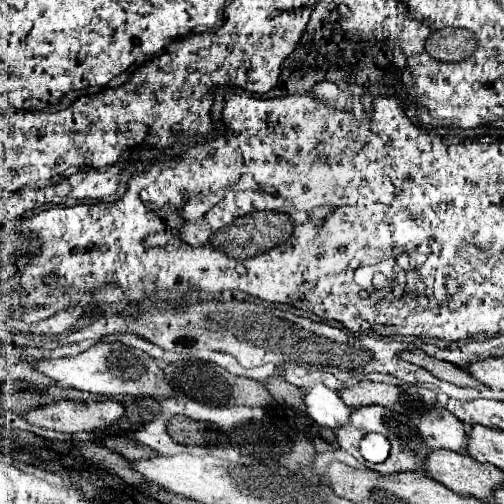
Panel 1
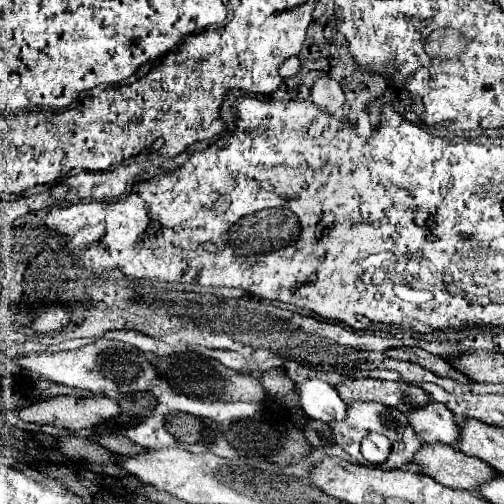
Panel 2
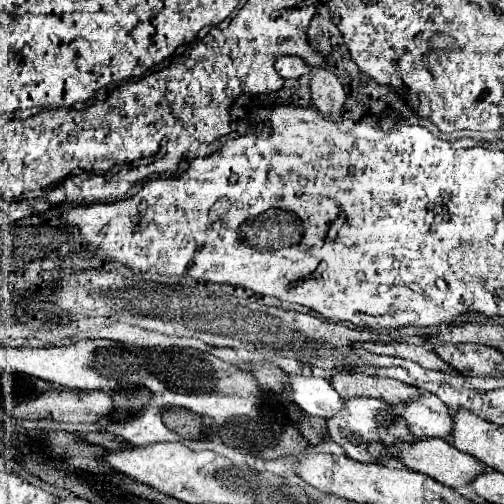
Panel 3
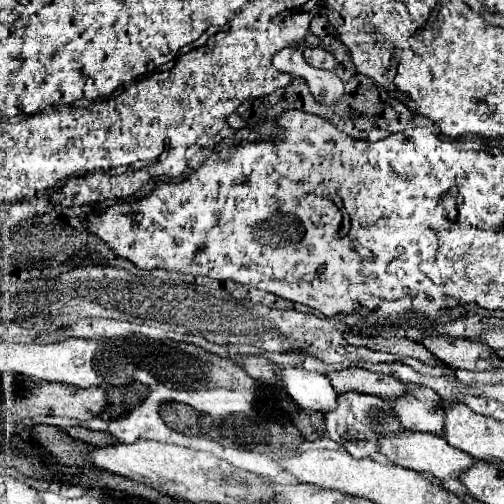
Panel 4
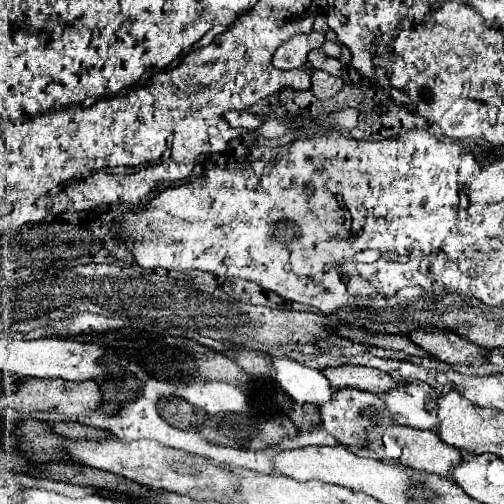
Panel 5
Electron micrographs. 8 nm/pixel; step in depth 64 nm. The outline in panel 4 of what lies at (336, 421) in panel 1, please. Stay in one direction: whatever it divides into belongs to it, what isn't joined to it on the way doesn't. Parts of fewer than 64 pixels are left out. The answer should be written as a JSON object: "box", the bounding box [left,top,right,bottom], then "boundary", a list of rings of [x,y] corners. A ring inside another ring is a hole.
{"box":[280,366,338,412],"boundary":[[[288,366],[280,370],[280,380],[298,406],[316,412],[336,408],[338,394],[334,392],[330,380],[324,374]]]}

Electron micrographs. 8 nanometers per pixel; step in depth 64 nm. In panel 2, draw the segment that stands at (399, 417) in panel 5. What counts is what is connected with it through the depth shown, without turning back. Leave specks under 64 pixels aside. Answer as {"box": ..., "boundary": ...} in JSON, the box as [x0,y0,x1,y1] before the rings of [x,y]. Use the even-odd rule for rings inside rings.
{"box":[406,402,460,444],"boundary":[[[428,402],[422,408],[416,408],[406,414],[414,432],[422,442],[444,442],[456,444],[460,436],[460,426],[454,420],[454,414],[440,402]]]}

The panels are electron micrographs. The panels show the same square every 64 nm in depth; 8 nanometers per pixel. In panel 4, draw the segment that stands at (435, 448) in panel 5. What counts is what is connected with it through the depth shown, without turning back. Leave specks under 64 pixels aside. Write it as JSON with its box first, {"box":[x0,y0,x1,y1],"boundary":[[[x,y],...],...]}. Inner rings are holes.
{"box":[378,428,474,482],"boundary":[[[402,428],[398,432],[380,436],[378,438],[378,448],[380,448],[380,454],[384,454],[394,464],[416,470],[416,472],[430,472],[440,482],[444,482],[448,478],[458,478],[460,472],[464,472],[464,468],[474,464],[474,458],[470,454],[466,454],[458,448],[452,448],[442,436],[428,434],[428,432],[408,432],[408,430]]]}

